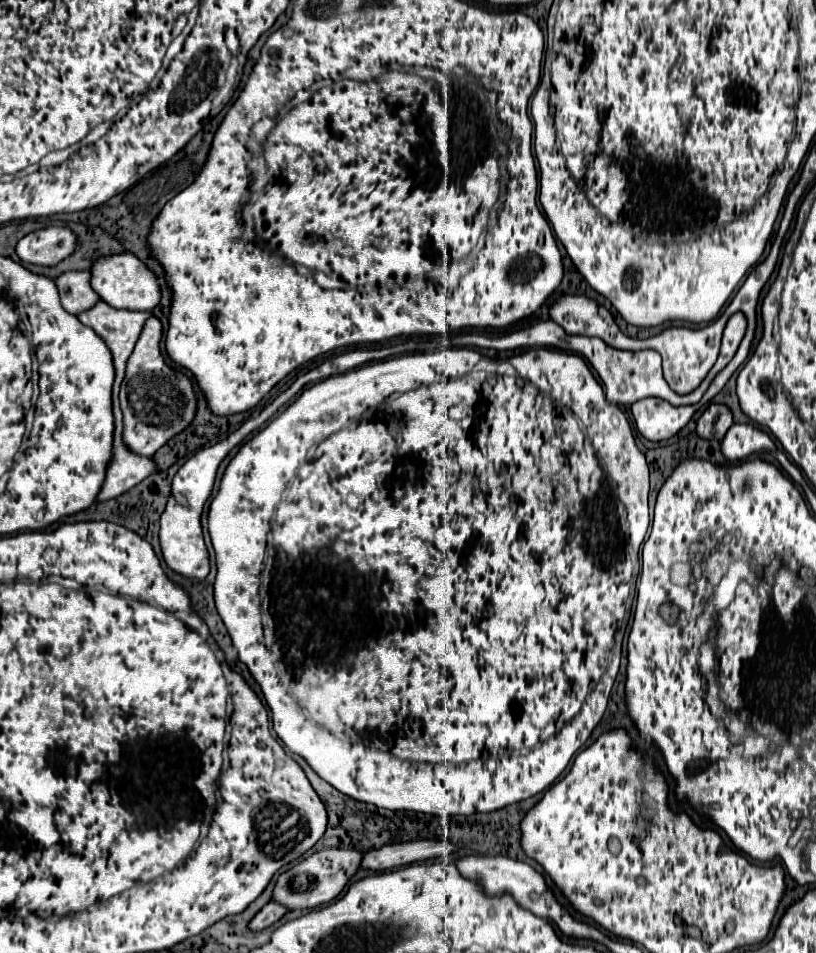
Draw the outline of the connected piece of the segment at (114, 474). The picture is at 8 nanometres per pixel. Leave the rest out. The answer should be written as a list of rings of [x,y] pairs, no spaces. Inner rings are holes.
[[[119,414],[115,418],[117,420],[115,420],[113,464],[109,464],[107,478],[105,478],[103,490],[99,494],[99,502],[129,492],[139,482],[143,482],[147,476],[157,472],[157,464],[153,462],[153,458],[137,456],[135,452],[129,452],[129,448],[125,448],[125,444],[123,444],[123,420]]]

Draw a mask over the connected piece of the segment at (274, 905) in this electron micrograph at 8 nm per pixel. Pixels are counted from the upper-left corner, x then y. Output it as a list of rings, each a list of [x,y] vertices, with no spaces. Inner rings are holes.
[[[271,900],[267,906],[263,906],[263,908],[257,912],[257,916],[251,920],[249,926],[251,926],[251,930],[263,930],[263,928],[269,928],[269,926],[275,924],[277,920],[281,920],[287,912],[289,912],[289,910],[287,910],[283,904]]]

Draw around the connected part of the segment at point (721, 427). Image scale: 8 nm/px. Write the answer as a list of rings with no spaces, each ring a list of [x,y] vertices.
[[[711,404],[711,406],[703,412],[703,416],[699,418],[699,422],[697,422],[697,434],[699,434],[701,438],[707,438],[707,440],[723,440],[725,432],[727,432],[731,426],[733,426],[733,414],[731,414],[729,406],[725,406],[725,404]]]

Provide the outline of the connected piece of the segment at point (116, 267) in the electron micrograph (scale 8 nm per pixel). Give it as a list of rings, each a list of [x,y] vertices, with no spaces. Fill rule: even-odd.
[[[131,252],[99,258],[91,268],[91,286],[103,298],[103,302],[115,308],[153,310],[161,302],[161,286],[157,276]]]

